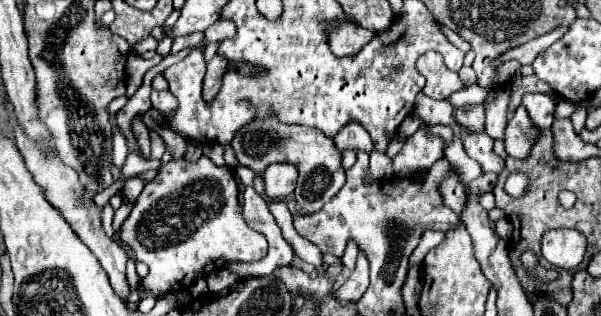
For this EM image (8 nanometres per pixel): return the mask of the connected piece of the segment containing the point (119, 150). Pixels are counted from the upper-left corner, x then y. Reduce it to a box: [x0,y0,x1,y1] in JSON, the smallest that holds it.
[111,117,129,167]

